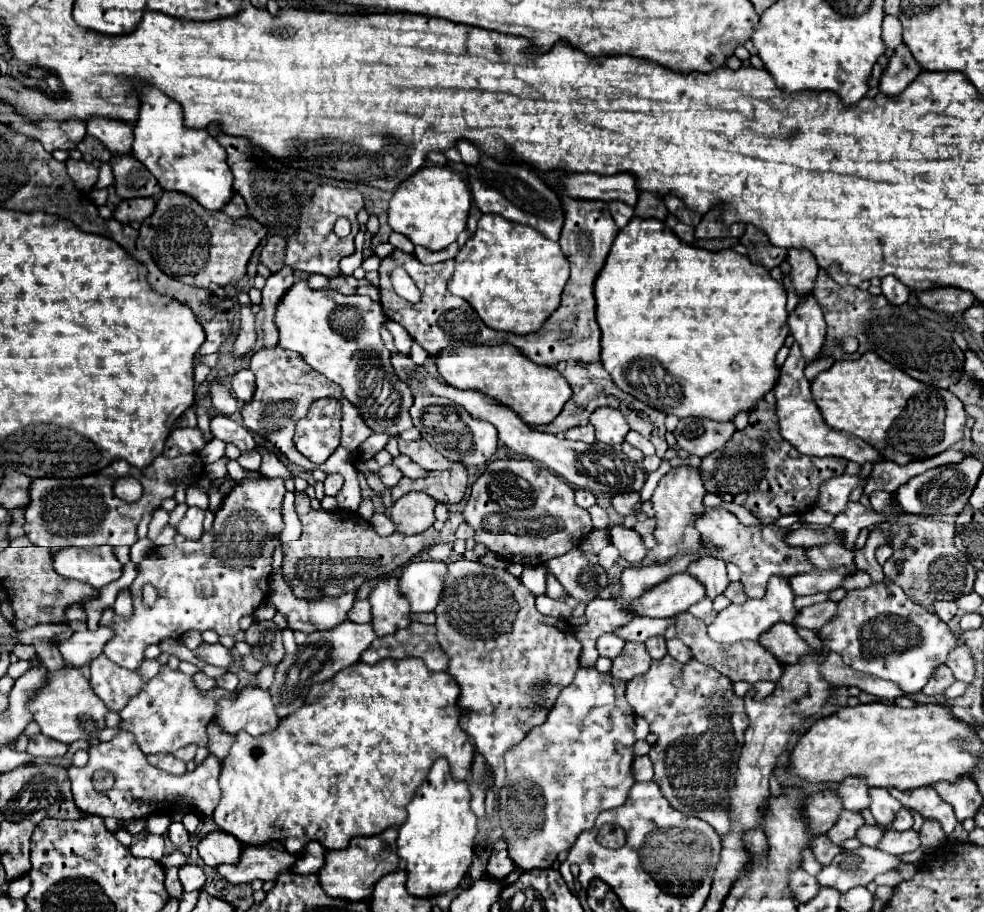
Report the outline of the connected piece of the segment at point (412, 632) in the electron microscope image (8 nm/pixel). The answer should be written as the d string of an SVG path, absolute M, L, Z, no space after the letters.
M411 622L405 630L395 632L387 638L375 638L375 642L361 654L361 662L375 664L383 658L421 658L429 670L445 670L449 658L439 650L435 638L435 626Z

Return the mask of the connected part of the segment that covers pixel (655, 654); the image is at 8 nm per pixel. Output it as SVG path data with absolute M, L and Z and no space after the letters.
M653 636L645 642L647 652L651 654L653 660L661 660L667 654L667 646L665 646L665 638L663 636Z

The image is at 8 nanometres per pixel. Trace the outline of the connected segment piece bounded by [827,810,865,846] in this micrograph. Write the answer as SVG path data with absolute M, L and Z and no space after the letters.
M841 810L837 824L827 832L827 836L829 836L831 842L841 846L847 838L853 838L863 824L865 824L865 820L863 820L863 816L859 812L845 812L845 810Z

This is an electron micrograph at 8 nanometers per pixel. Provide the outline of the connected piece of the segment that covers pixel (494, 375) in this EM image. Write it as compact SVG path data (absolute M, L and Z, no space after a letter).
M511 344L501 346L449 346L435 356L443 380L459 390L477 390L509 406L527 424L549 424L571 398L571 386L557 368L539 366Z

